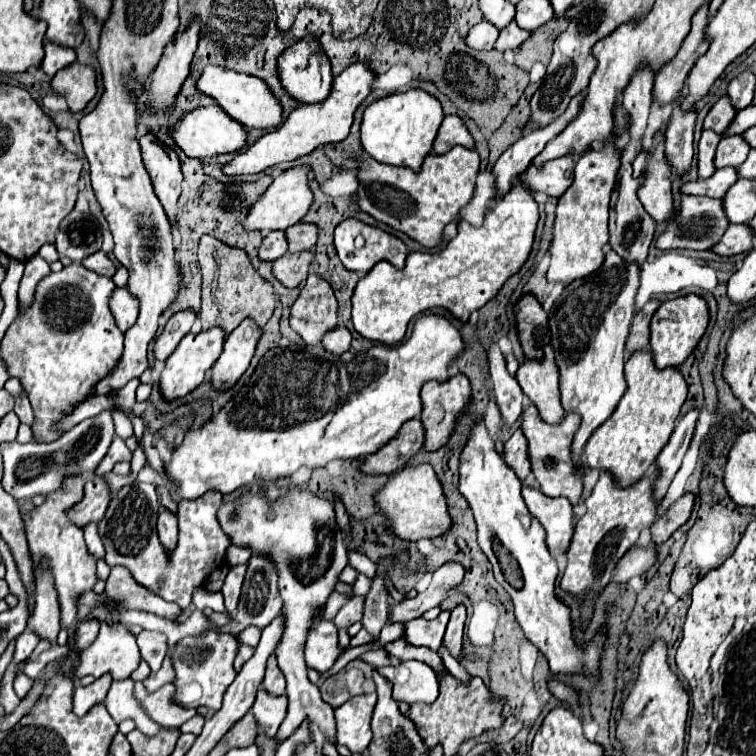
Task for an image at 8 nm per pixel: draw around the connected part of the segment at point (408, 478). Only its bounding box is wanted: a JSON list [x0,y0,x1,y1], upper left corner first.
[375,465,451,541]

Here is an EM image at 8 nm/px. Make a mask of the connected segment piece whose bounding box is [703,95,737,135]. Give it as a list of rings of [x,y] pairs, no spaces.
[[[723,95],[707,113],[705,121],[703,121],[703,129],[713,129],[717,135],[721,135],[725,131],[725,127],[729,127],[729,121],[733,121],[735,117],[735,109],[729,101],[727,95]]]

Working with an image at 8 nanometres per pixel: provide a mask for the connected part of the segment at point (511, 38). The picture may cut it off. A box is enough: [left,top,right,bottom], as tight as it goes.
[495,21,531,51]

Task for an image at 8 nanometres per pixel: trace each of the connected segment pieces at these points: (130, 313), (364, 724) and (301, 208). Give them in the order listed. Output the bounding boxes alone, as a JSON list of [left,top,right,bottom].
[[109,289,137,333],[335,695,377,753],[241,167,313,231]]

